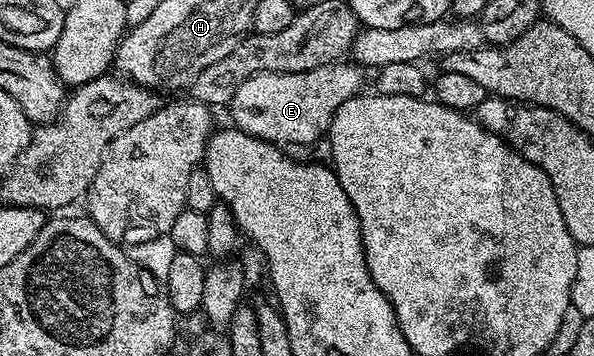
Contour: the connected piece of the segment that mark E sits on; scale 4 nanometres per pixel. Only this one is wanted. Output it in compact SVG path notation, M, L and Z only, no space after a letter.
M346 60L329 62L327 66L308 72L257 74L236 88L228 107L234 121L231 123L245 134L265 142L283 147L310 146L329 135L336 108L363 89L362 74L363 67Z

